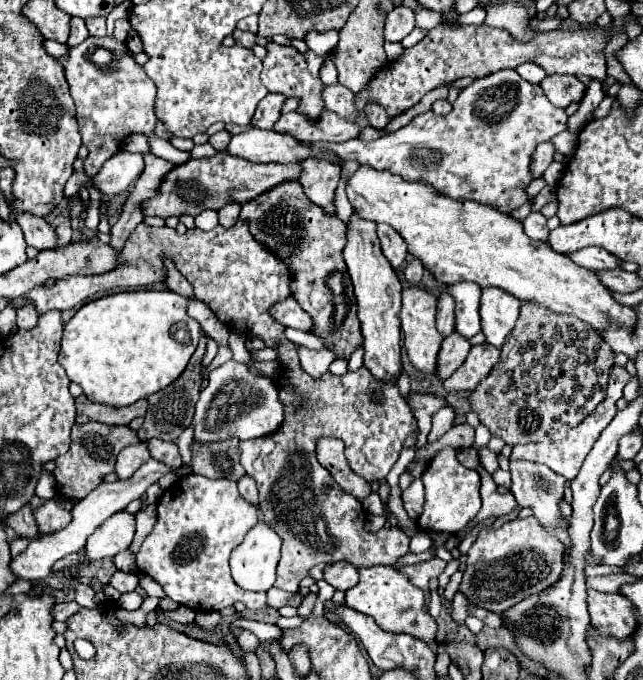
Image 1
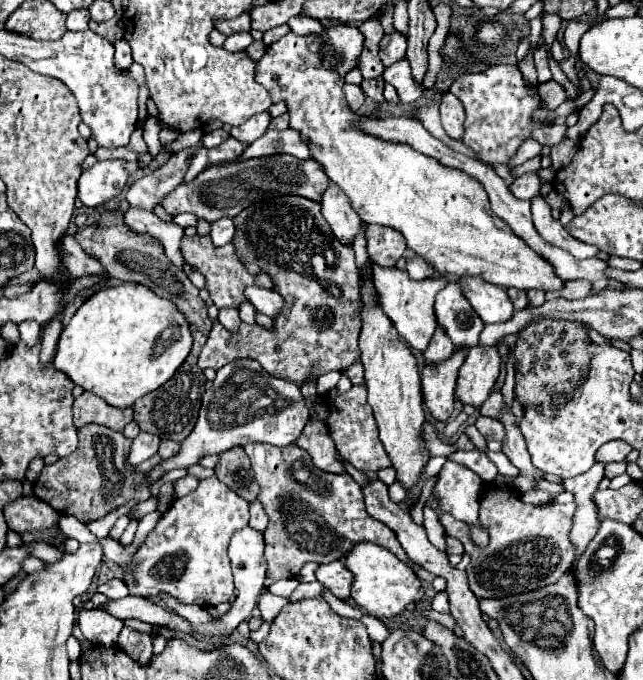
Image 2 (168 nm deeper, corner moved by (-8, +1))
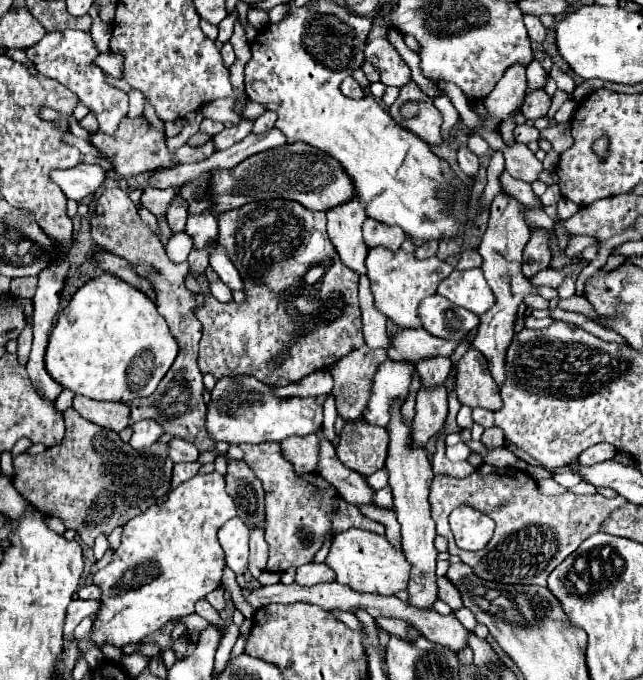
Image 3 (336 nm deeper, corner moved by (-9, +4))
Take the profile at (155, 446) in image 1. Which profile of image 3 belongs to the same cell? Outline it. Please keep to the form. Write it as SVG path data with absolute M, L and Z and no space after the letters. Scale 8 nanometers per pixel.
M174 438L170 442L170 458L172 462L196 462L200 456L198 448L182 438Z

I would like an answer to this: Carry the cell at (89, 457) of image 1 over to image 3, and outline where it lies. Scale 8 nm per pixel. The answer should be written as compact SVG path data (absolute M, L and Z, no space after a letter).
M68 408L62 412L66 434L64 440L58 446L52 446L44 450L42 454L28 454L22 452L14 456L14 488L34 506L38 506L40 512L48 516L62 518L66 528L72 528L80 540L86 546L94 546L94 540L98 536L108 536L116 526L124 526L134 516L148 510L158 498L166 496L170 490L172 480L172 460L168 456L168 444L158 442L152 444L148 450L134 450L130 444L122 442L120 436L112 430L106 430L102 426L96 426L88 420L84 420L74 408Z

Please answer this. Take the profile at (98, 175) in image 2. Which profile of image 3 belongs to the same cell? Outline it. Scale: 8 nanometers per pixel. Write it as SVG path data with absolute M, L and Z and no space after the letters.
M84 164L66 168L66 170L52 170L50 180L60 186L66 198L80 202L86 196L92 196L104 182L106 172L96 164Z

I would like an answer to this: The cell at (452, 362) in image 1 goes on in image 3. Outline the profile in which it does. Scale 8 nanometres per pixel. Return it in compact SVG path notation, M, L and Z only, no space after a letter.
M438 386L434 390L420 388L416 396L416 416L412 424L410 442L414 448L424 448L428 440L442 428L448 414L446 388Z

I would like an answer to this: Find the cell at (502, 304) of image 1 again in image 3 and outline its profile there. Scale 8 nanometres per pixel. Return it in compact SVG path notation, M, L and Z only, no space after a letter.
M480 268L462 272L454 270L438 284L436 294L448 298L450 302L466 310L472 310L474 314L482 314L490 306L494 306L494 294L490 292L490 286L486 284L486 278Z

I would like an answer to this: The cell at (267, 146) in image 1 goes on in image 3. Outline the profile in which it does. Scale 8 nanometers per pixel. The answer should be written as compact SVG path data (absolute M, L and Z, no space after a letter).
M138 116L138 118L122 118L118 130L114 134L106 134L102 130L90 134L90 144L94 148L98 148L106 160L112 164L114 172L122 178L126 176L136 176L136 174L142 174L142 172L148 172L148 170L156 170L156 168L168 168L168 166L174 166L176 162L178 164L184 164L184 162L200 162L200 160L206 160L208 156L214 154L214 144L212 140L198 146L198 148L192 148L192 146L182 146L178 148L176 152L172 152L168 146L166 146L166 136L162 130L156 130L150 126L150 122L144 118L144 116Z

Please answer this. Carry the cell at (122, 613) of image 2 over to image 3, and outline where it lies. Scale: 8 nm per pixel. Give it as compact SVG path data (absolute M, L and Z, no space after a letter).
M78 598L72 600L66 612L66 619L63 628L64 636L70 638L70 634L74 632L76 624L81 622L84 617L96 615L99 609L100 602L94 602L94 600L90 600L90 602L88 602L88 600L82 602L82 600L78 600Z

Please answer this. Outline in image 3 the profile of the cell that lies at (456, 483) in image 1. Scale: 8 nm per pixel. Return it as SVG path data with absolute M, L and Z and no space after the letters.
M460 506L450 514L450 528L456 546L472 552L482 550L494 534L494 522L470 506Z

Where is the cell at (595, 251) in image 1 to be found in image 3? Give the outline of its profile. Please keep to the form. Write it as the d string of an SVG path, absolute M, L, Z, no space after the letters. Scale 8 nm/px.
M506 170L500 174L500 186L502 186L502 192L510 194L512 198L518 198L518 202L524 202L526 206L532 206L534 208L534 206L540 204L540 198L532 192L530 184L512 178Z

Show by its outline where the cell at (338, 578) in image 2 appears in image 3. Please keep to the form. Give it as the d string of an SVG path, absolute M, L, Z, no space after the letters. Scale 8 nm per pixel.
M304 564L296 568L296 584L300 586L314 586L320 582L334 582L334 570L326 564Z

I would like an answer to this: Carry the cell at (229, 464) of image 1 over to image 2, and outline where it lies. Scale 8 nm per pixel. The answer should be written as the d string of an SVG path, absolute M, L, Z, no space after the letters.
M233 447L221 453L219 463L215 465L215 475L247 501L253 501L259 495L259 485L253 477L253 469L243 447Z

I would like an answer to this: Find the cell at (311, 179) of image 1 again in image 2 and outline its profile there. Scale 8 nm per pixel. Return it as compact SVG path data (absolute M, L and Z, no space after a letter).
M333 181L329 183L327 191L323 193L321 211L323 211L323 217L327 219L327 223L331 225L333 235L341 243L353 243L353 237L359 231L361 219L349 205L349 199L345 197L345 193L341 193L341 189L337 189L337 185L333 185Z

